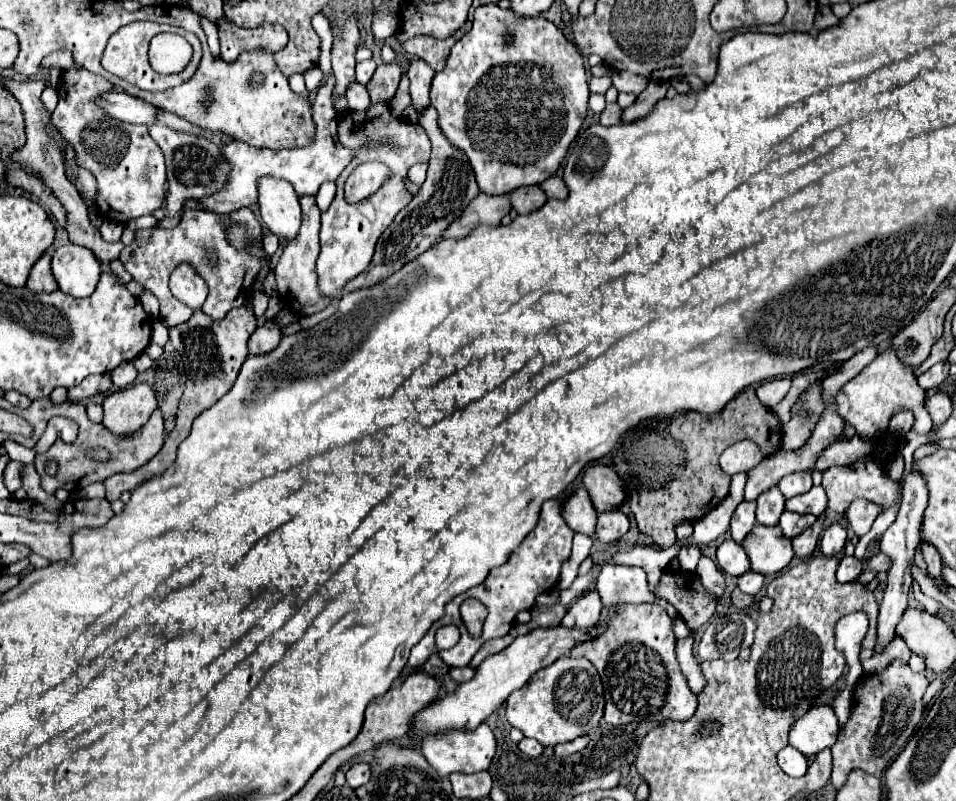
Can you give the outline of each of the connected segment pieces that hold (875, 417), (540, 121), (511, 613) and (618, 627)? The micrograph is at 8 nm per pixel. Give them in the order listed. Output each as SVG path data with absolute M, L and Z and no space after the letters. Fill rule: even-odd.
M887 348L883 354L879 354L871 364L867 364L853 380L849 380L843 388L841 394L835 398L837 404L837 414L849 422L859 436L875 438L877 434L885 432L889 426L889 420L893 414L911 410L915 417L912 431L926 435L931 430L931 416L923 408L925 400L925 390L917 384L917 378L913 374L913 368L903 366L891 348Z
M497 4L475 10L471 30L453 46L445 68L435 74L431 86L431 106L439 112L439 128L453 146L467 154L485 194L507 194L555 176L583 124L587 100L585 66L575 44L549 20L541 16L519 20ZM505 38L513 38L513 42L505 44Z
M553 498L553 500L543 502L537 526L525 536L525 540L519 544L519 548L509 556L509 560L505 564L501 564L501 566L497 566L497 568L493 568L489 572L489 576L485 578L483 584L467 590L465 594L459 594L457 598L453 598L445 606L445 616L441 620L437 620L429 628L429 632L421 638L421 642L417 642L413 646L411 656L409 656L409 666L421 668L431 654L439 654L445 660L445 664L451 666L451 668L455 668L455 666L457 668L467 666L471 662L471 658L477 654L477 650L481 648L483 642L505 636L511 630L513 622L515 622L515 616L521 610L529 610L535 604L537 594L547 592L547 590L551 590L551 588L557 586L557 580L559 580L559 574L561 574L561 564L571 554L571 540L573 540L573 530L561 518L561 504L559 504L559 500ZM467 598L477 598L487 608L487 612L489 612L487 618L485 618L485 624L483 624L481 638L471 638L469 632L467 632L467 628L465 628L465 624L463 624L463 620L461 620L459 606ZM445 624L455 624L459 628L459 632L461 632L461 640L451 650L437 650L437 646L435 646L435 632L441 626L445 626Z
M621 604L617 608L605 608L603 620L611 624L607 630L591 640L575 646L571 654L575 658L587 658L599 672L605 688L605 722L613 726L629 724L629 722L665 722L665 720L689 720L697 708L697 696L689 690L683 672L679 670L675 658L675 634L673 622L659 604Z

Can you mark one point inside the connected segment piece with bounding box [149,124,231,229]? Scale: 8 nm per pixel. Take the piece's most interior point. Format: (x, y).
(195, 167)

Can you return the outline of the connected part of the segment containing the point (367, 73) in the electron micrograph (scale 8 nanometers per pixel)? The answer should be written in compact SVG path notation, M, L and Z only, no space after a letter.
M365 60L365 62L359 62L357 64L357 82L359 84L367 84L375 72L377 64L373 60Z

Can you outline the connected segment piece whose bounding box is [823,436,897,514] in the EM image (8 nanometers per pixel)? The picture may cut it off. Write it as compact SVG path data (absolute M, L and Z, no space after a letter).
M891 436L881 444L881 448L875 456L861 458L853 466L843 466L843 468L835 466L835 468L825 470L823 488L825 488L827 498L829 498L829 510L835 510L835 512L843 514L855 498L867 498L867 500L871 500L871 502L875 502L883 508L889 508L897 500L897 482L889 480L885 462L895 450L897 450L897 440L895 440L895 436Z

